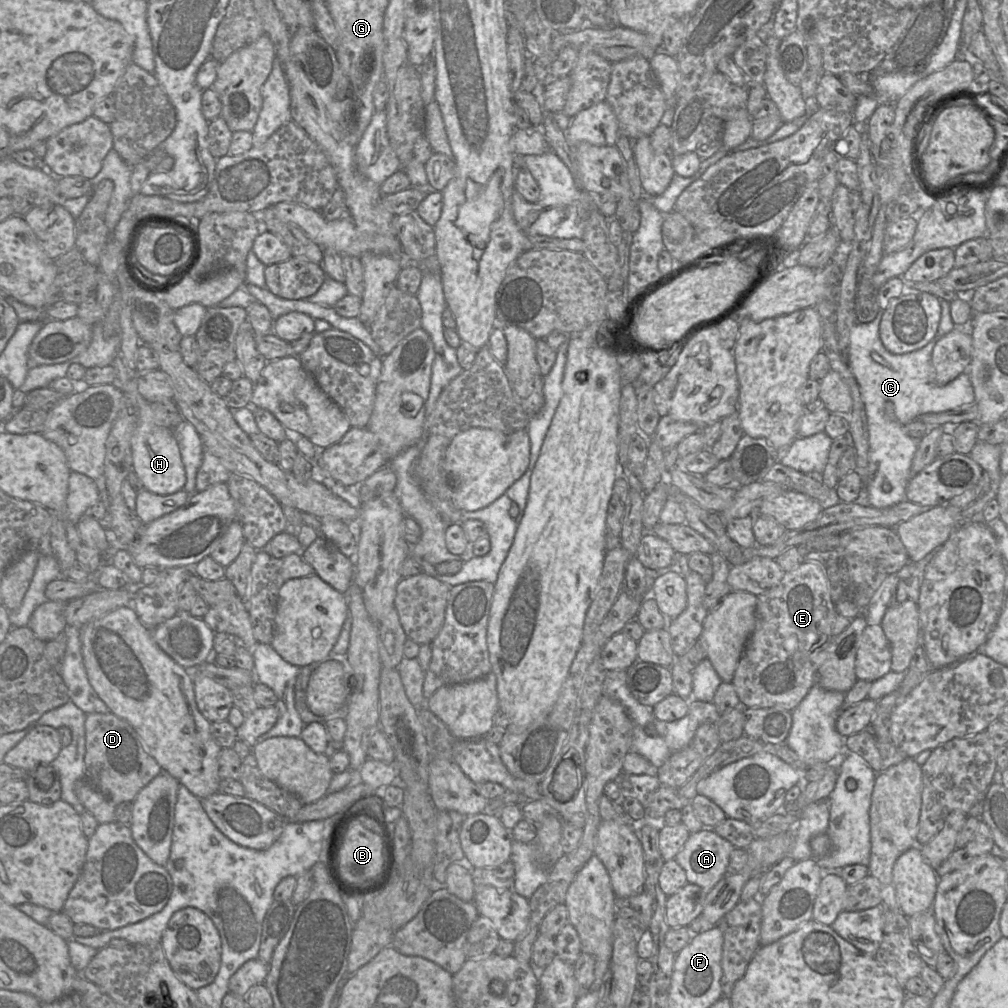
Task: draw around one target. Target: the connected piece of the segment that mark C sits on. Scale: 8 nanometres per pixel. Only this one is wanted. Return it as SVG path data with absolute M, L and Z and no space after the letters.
M940 299L940 304L941 318L936 336L921 349L909 353L893 354L881 342L879 326L884 311L879 310L870 323L855 323L851 330L846 361L859 385L860 396L865 406L870 445L867 478L865 486L861 489L861 498L875 508L886 508L907 500L906 488L911 480L912 460L920 440L908 436L904 432L904 426L922 414L945 412L975 402L974 389L966 373L960 374L945 386L938 386L935 382L935 369L932 365L933 348L942 336L955 328L951 318L950 303Z

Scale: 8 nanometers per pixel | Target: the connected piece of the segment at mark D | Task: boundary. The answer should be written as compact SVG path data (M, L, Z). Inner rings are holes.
M112 712L88 714L85 719L85 735L85 780L115 806L124 802L132 803L139 792L162 772L134 728Z

